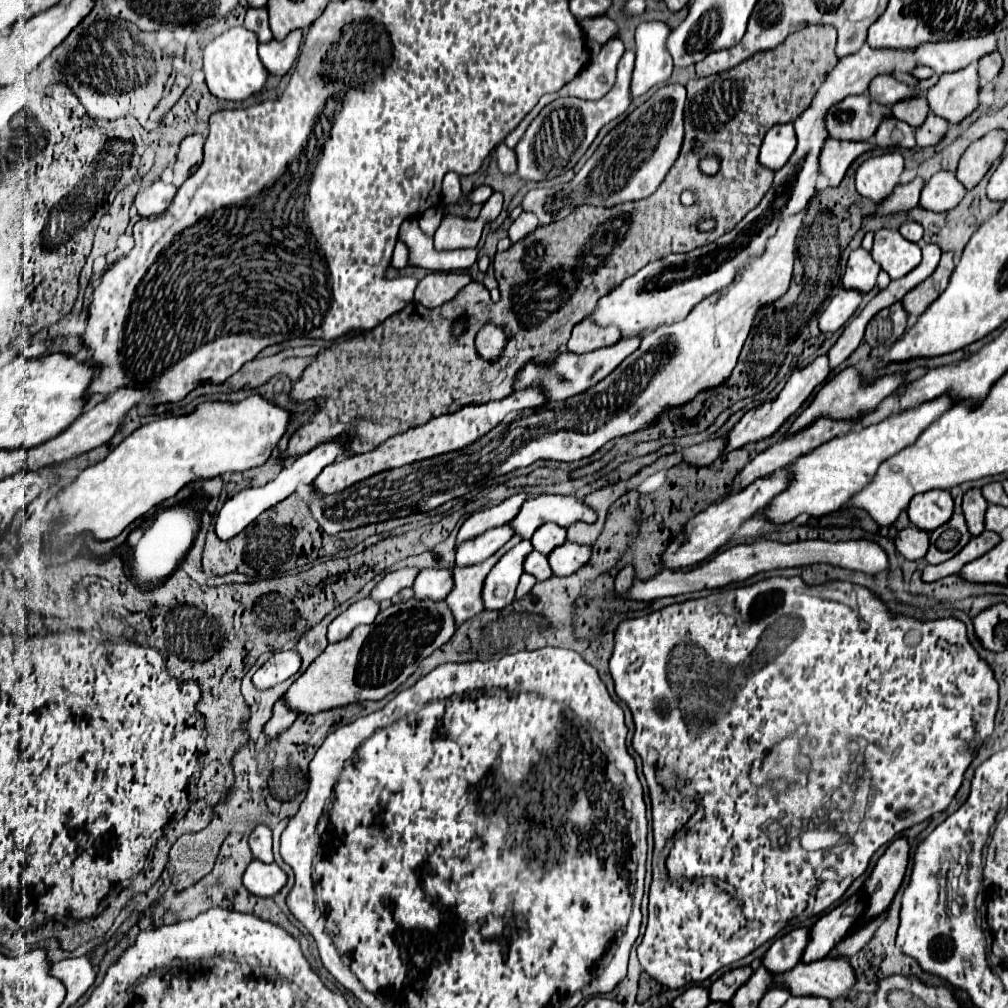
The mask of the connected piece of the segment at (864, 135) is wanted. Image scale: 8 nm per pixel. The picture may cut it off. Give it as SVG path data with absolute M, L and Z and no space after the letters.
M856 94L834 104L824 116L824 126L838 140L868 140L882 118L891 115L886 106L870 100L866 94Z

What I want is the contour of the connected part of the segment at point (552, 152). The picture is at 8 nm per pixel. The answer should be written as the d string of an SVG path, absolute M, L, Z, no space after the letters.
M624 50L620 62L618 62L618 74L616 74L616 84L612 90L600 98L600 100L578 100L574 96L564 96L548 104L528 126L526 134L516 146L516 156L518 156L518 176L522 180L548 180L554 176L564 174L566 170L574 168L574 164L582 158L582 154L588 150L596 134L604 124L620 116L632 102L630 96L630 80L632 80L632 70L634 70L634 52Z

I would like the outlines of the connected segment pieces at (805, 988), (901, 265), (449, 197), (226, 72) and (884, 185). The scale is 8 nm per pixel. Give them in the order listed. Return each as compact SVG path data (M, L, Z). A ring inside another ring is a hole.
M824 958L816 962L800 962L794 970L776 976L774 984L786 982L794 996L820 994L836 1000L846 996L856 986L856 972L846 958Z
M882 228L874 234L872 256L880 262L882 270L896 280L920 264L922 250L916 242L908 242L898 230Z
M448 172L442 181L442 202L446 205L460 204L464 198L462 186L460 186L460 176L456 172Z
M234 26L214 38L204 50L204 72L210 92L222 100L244 100L260 92L270 76L258 56L258 36L244 26Z
M884 152L872 156L856 170L856 190L878 204L898 184L902 168L904 160L900 152Z

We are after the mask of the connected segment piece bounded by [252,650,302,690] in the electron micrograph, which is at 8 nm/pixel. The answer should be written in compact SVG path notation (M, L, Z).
M282 650L276 652L272 658L268 658L264 662L264 666L252 676L252 682L256 688L264 690L264 688L272 688L284 680L288 680L290 676L294 676L300 670L300 656L292 650Z

